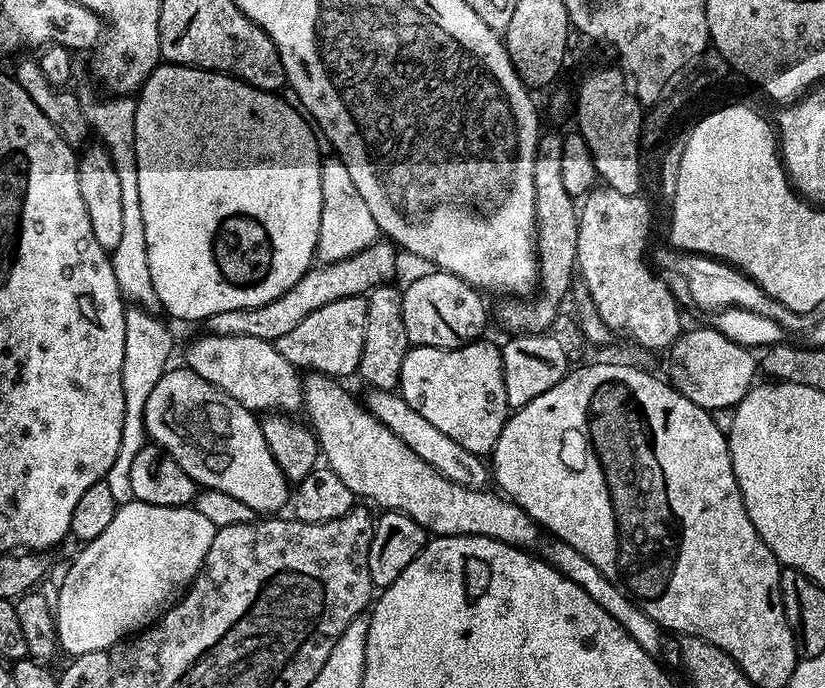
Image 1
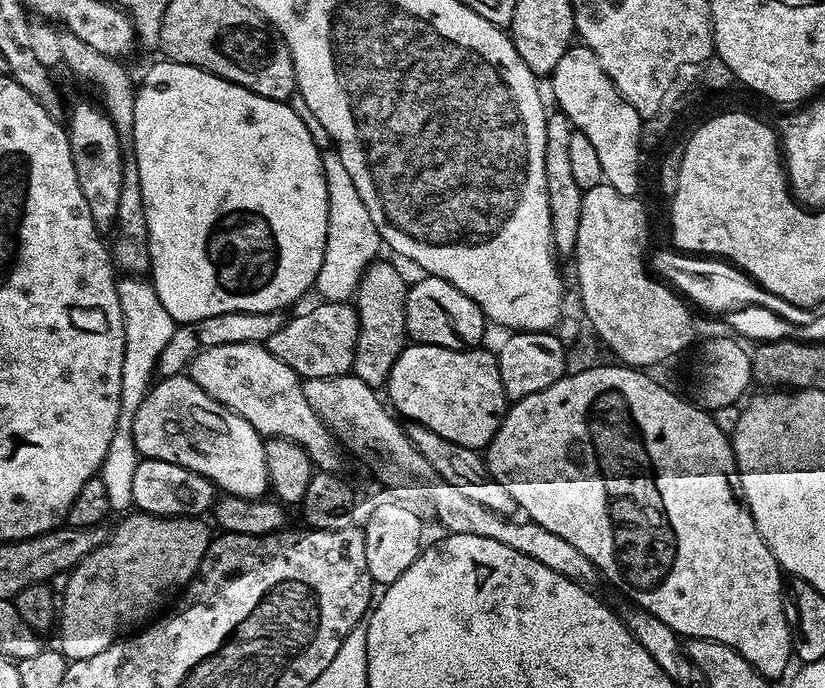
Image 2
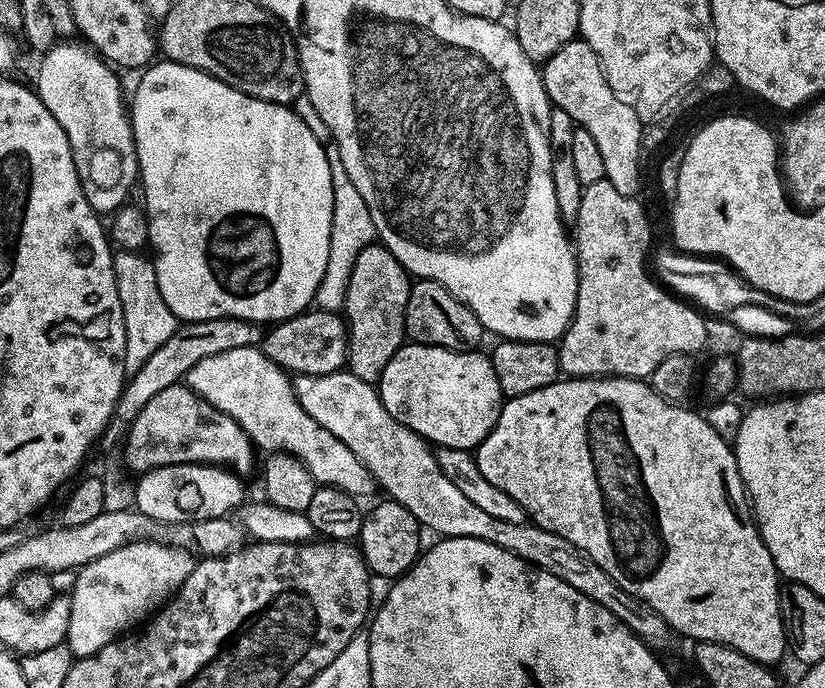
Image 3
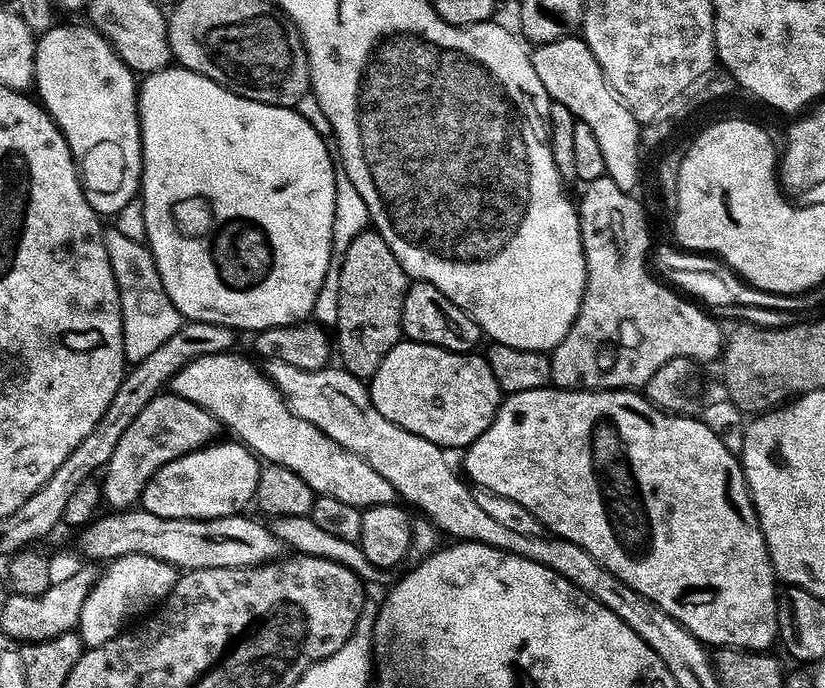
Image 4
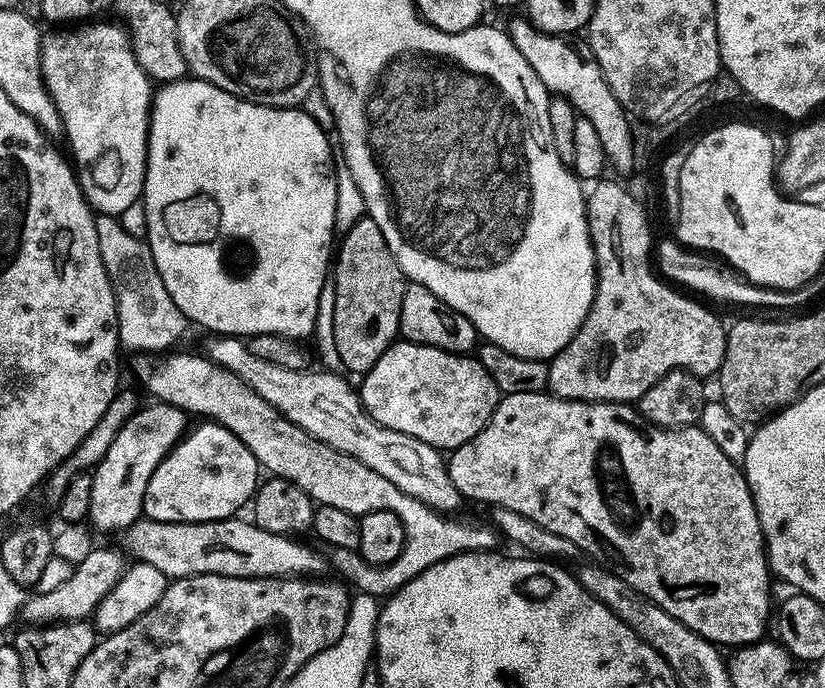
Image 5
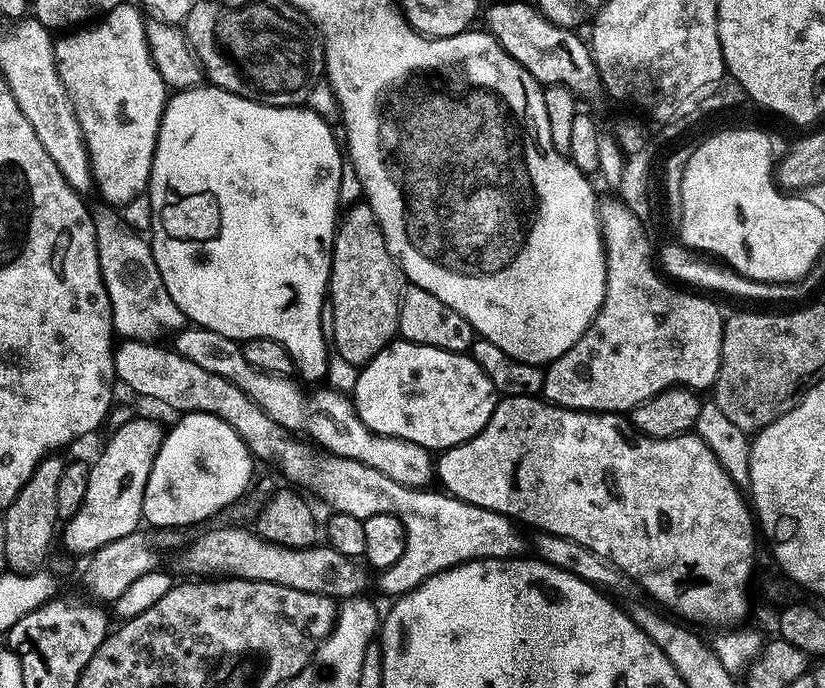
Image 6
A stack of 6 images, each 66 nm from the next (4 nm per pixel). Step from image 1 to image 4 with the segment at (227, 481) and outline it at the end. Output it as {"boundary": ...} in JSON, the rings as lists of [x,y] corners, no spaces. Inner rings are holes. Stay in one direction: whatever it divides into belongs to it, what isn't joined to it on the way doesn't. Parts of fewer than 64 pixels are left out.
{"boundary":[[[161,394],[146,402],[142,414],[122,433],[110,462],[102,472],[102,500],[109,509],[128,510],[139,501],[148,479],[166,462],[203,448],[217,439],[218,425],[202,406],[194,406],[181,396]]]}

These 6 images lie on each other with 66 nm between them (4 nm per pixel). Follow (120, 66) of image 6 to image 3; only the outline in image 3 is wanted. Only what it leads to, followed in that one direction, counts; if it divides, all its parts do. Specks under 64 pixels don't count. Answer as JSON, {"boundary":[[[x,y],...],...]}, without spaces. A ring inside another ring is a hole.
{"boundary":[[[57,42],[39,57],[40,69],[36,72],[34,91],[46,110],[54,114],[58,126],[62,126],[70,142],[76,173],[90,206],[97,214],[111,214],[131,197],[128,195],[132,192],[132,183],[135,185],[138,180],[136,143],[132,137],[130,112],[126,107],[126,92],[124,96],[120,80],[116,77],[117,69],[113,65],[87,43],[74,43],[76,42]]]}

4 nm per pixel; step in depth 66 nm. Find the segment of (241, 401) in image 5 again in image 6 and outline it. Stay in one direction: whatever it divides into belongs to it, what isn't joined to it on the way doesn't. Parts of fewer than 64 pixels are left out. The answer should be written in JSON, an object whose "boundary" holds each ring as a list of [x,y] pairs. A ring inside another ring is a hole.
{"boundary":[[[121,339],[112,354],[117,381],[148,400],[157,400],[173,408],[176,414],[209,412],[222,418],[222,422],[229,424],[247,442],[248,451],[257,461],[269,460],[276,464],[277,470],[289,480],[285,480],[289,485],[300,490],[309,488],[329,504],[332,512],[354,514],[354,518],[363,521],[374,514],[390,514],[400,519],[408,539],[408,568],[385,568],[379,573],[380,588],[388,598],[405,596],[424,583],[428,576],[450,570],[468,560],[507,560],[519,557],[523,553],[520,551],[526,548],[526,536],[524,540],[523,534],[516,532],[517,525],[507,516],[462,502],[443,490],[432,492],[407,488],[394,482],[394,478],[386,478],[386,474],[377,468],[323,450],[317,451],[311,443],[289,434],[282,425],[274,422],[274,418],[262,411],[245,392],[238,390],[234,382],[210,374],[210,370],[202,370],[202,366],[182,358],[182,354],[171,347],[159,348],[158,344]]]}

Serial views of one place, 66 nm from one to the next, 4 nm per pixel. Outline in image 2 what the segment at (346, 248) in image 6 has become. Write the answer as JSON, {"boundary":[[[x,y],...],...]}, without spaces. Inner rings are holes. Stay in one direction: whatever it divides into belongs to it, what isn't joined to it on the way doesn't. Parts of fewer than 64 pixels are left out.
{"boundary":[[[382,259],[365,268],[354,293],[360,329],[351,370],[351,375],[362,378],[366,386],[377,390],[387,385],[390,370],[394,370],[394,362],[398,362],[398,354],[406,346],[406,298],[410,287],[409,281],[404,281],[403,274]]]}

